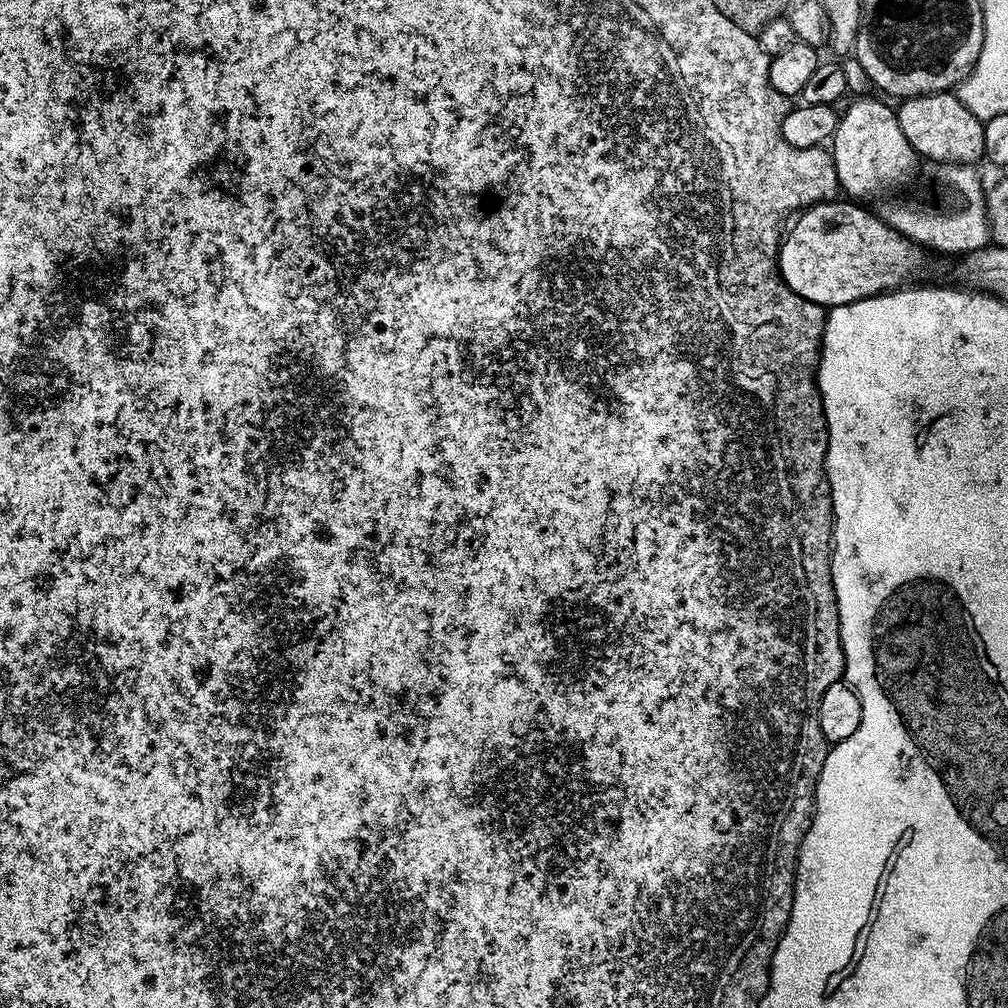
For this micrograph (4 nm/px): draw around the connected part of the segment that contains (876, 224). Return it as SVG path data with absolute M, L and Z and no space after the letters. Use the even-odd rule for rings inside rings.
M840 199L825 200L803 209L791 221L792 229L783 233L778 267L785 286L794 290L794 294L831 310L923 281L920 279L928 264L921 245L891 228L877 213L875 216L867 212L860 205L863 203Z

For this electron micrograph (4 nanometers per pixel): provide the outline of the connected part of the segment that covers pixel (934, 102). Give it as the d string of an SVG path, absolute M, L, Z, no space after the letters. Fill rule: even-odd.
M955 91L909 96L896 108L898 126L917 157L938 160L942 166L972 166L984 160L984 121L970 114Z

